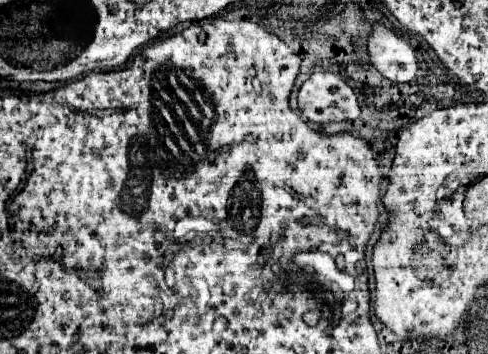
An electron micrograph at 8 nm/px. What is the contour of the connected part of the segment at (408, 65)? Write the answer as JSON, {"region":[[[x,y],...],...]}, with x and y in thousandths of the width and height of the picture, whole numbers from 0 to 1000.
{"region":[[[781,68],[764,73],[752,119],[760,181],[805,232],[838,232],[855,203],[850,136]]]}

